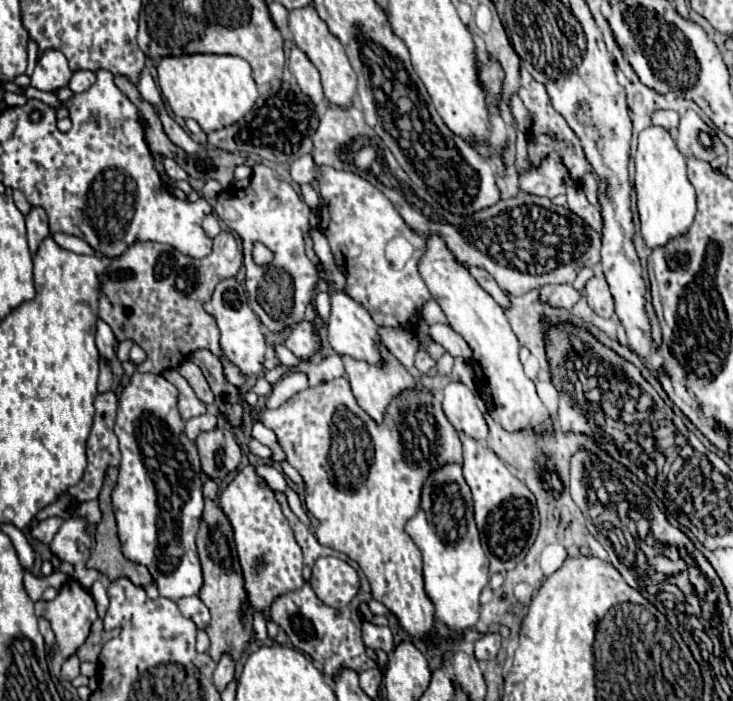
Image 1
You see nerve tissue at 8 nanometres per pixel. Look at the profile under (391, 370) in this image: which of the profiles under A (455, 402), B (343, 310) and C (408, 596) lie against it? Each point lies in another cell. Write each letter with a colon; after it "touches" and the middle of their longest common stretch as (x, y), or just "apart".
A: apart
B: touches (366, 360)
C: touches (366, 411)

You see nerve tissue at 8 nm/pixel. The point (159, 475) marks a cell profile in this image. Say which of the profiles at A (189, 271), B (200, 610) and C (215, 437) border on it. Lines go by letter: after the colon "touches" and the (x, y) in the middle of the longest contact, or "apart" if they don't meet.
A: touches (154, 372)
B: touches (187, 596)
C: touches (198, 454)

